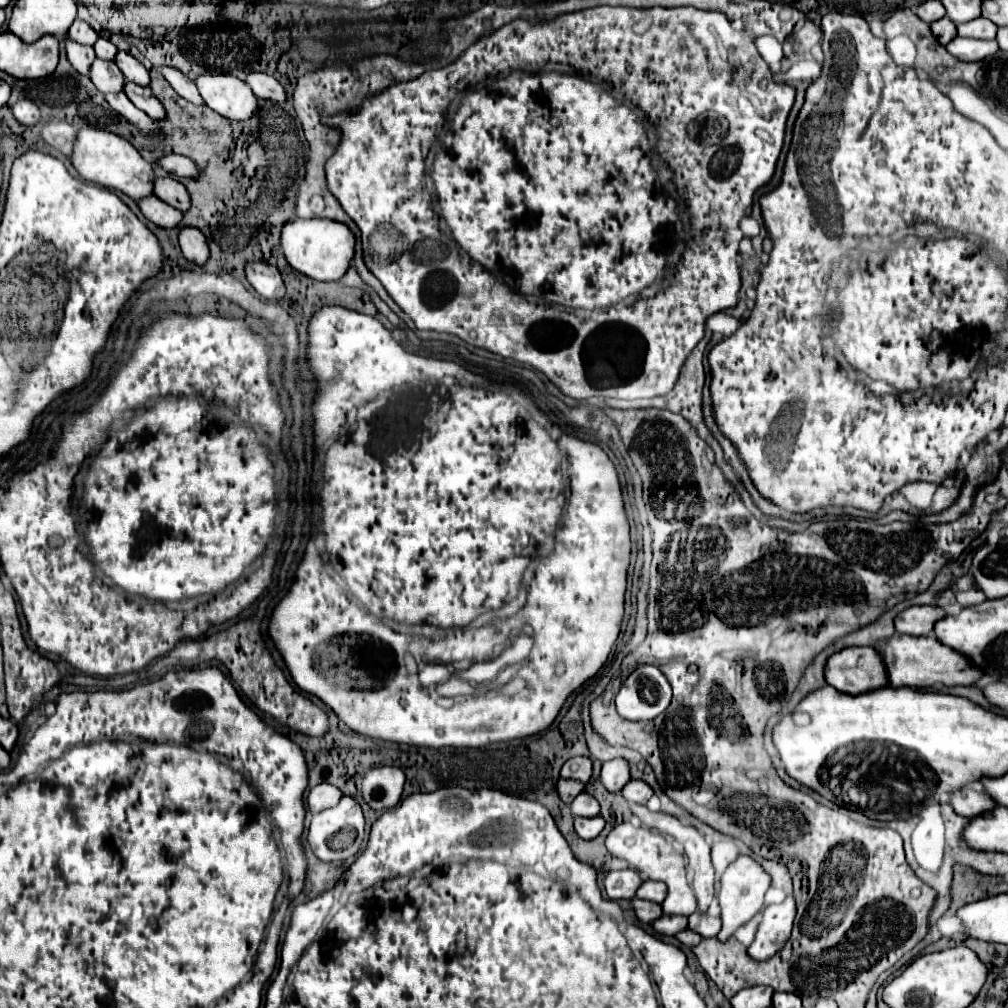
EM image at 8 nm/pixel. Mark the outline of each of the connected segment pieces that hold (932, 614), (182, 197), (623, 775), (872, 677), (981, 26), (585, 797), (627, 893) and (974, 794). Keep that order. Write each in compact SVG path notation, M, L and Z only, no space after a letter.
M910 606L896 618L896 632L908 636L932 636L934 624L946 612L940 606Z
M166 176L166 178L156 178L156 188L154 194L164 200L166 204L178 208L180 212L188 212L190 210L190 194L184 188L184 184L180 184L174 176Z
M614 758L602 764L602 784L606 784L610 792L620 792L626 782L630 782L630 766L626 760Z
M844 648L830 656L826 680L846 694L862 694L888 686L884 660L876 648Z
M976 18L964 24L958 24L958 36L968 36L968 38L982 38L982 40L994 40L998 32L998 26L994 26L986 18Z
M580 792L572 802L572 814L574 816L598 816L600 814L600 804L588 792Z
M632 868L608 872L606 880L604 880L604 888L606 888L606 894L608 894L610 900L620 900L620 898L630 900L630 898L634 898L640 884L642 884L642 878Z
M962 788L960 792L954 792L950 804L960 816L966 818L974 818L996 808L996 802L984 790L974 790L974 788Z

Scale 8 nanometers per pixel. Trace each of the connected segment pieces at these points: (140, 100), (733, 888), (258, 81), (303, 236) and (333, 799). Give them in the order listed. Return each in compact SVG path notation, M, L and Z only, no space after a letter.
M126 82L124 94L130 96L130 100L136 104L136 108L144 110L148 116L152 116L154 120L164 120L166 118L166 110L162 106L162 102L152 94L150 88L142 88L138 84L130 84Z
M738 856L722 874L720 878L722 890L718 894L720 898L720 908L722 908L722 930L718 934L718 940L726 942L728 938L734 936L734 932L750 922L764 906L764 894L770 888L770 874L766 874L766 870L750 856Z
M252 72L250 76L246 76L246 82L254 90L254 94L262 100L270 100L270 102L276 102L276 104L286 104L288 102L286 88L270 74Z
M296 218L292 222L286 222L282 228L282 250L288 264L314 280L322 282L340 280L350 268L350 262L354 258L354 248L356 248L356 238L352 230L346 224L328 218L310 218L310 220Z
M318 784L310 794L308 794L308 808L310 812L322 812L326 808L332 808L340 802L342 792L332 786L332 784Z

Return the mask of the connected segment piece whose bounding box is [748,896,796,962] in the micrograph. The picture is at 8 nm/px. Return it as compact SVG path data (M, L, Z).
M788 896L782 904L770 904L762 912L762 922L758 926L754 942L748 948L748 954L754 960L762 962L770 960L776 952L780 952L786 940L790 938L794 916L796 916L796 904L792 896Z

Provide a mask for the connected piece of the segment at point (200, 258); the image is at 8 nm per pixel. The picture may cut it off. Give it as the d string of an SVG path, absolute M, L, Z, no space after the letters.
M182 228L180 232L180 248L186 260L204 266L210 258L210 248L206 236L198 228Z

